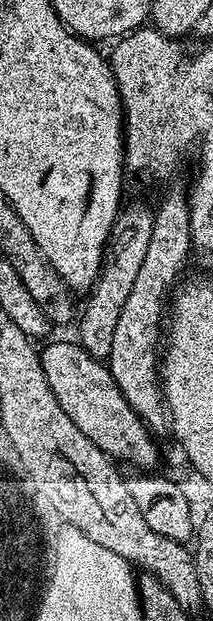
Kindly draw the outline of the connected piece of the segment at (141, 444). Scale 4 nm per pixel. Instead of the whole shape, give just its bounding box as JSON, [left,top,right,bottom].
[39,342,159,469]

